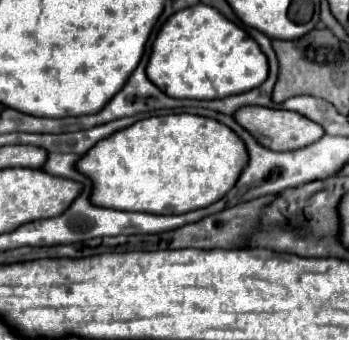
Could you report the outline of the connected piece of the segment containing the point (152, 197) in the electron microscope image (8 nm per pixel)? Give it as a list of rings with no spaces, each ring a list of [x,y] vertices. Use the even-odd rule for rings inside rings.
[[[170,114],[144,118],[100,140],[80,158],[80,172],[94,182],[96,206],[184,214],[218,202],[236,184],[246,164],[244,142],[226,124],[194,114]]]

